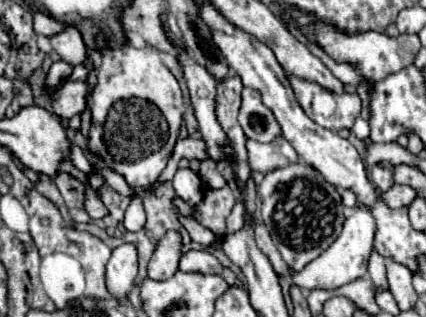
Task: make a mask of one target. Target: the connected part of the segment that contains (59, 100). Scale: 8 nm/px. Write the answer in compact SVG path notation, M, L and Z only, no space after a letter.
M66 81L54 95L52 95L52 113L62 119L72 119L86 109L88 97L92 87L88 81Z

